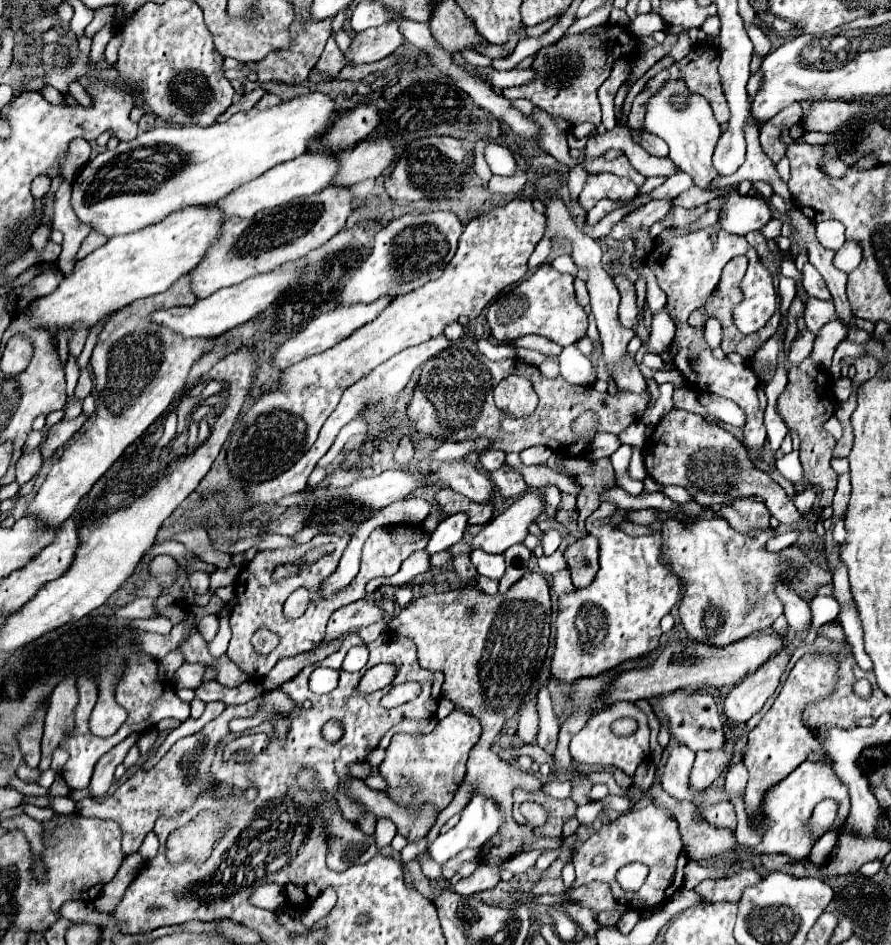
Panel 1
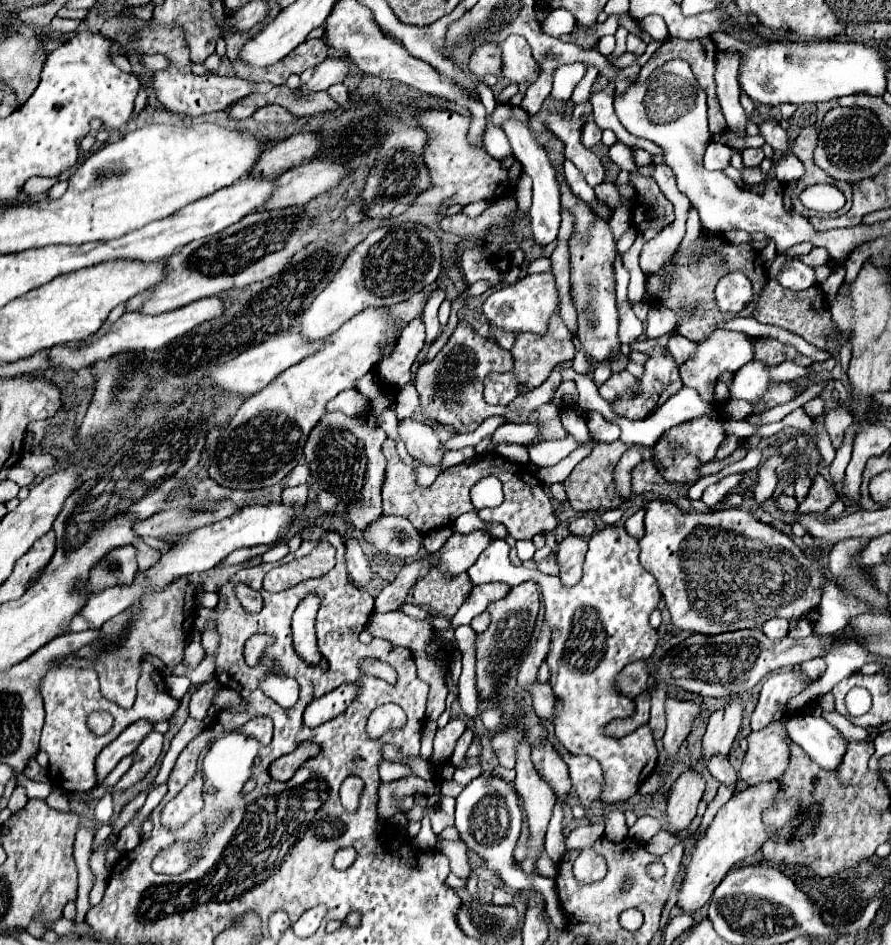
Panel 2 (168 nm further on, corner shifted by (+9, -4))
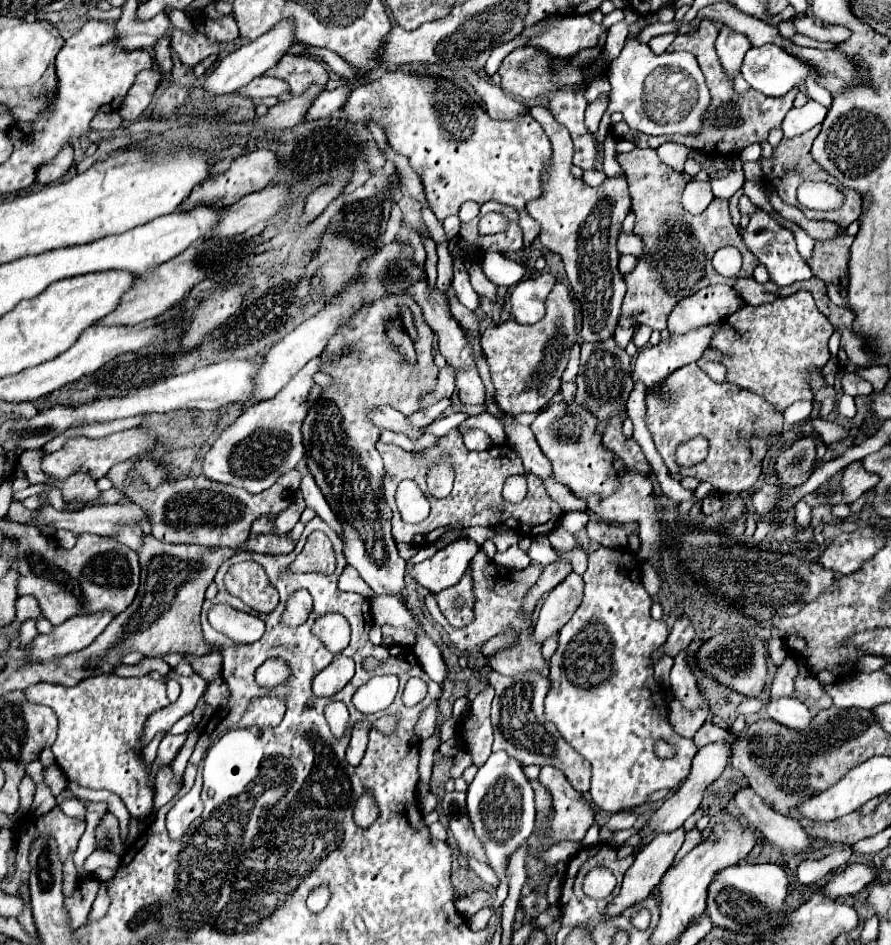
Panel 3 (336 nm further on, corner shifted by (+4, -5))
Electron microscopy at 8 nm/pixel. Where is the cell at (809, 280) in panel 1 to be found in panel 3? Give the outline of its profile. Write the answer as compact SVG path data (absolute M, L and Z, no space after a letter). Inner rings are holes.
M758 212L758 216L752 216L748 226L744 230L740 230L744 244L748 246L748 250L768 268L770 272L770 280L778 286L788 286L800 280L810 280L814 274L810 270L810 266L802 260L802 256L796 250L796 242L794 242L794 234L786 228L782 228L778 222L770 220L770 216L766 216L766 212Z

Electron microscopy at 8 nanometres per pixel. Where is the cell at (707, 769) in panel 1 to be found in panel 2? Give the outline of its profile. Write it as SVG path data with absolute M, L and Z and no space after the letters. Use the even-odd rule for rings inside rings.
M687 769L673 783L667 811L665 811L665 829L671 835L679 835L691 825L703 791L705 791L705 781L693 769Z

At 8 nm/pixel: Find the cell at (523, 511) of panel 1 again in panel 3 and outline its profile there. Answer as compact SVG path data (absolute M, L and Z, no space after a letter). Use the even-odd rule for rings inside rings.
M462 536L450 542L446 548L438 550L430 560L416 564L412 570L412 578L434 594L442 592L460 582L478 550L480 546L472 538Z

